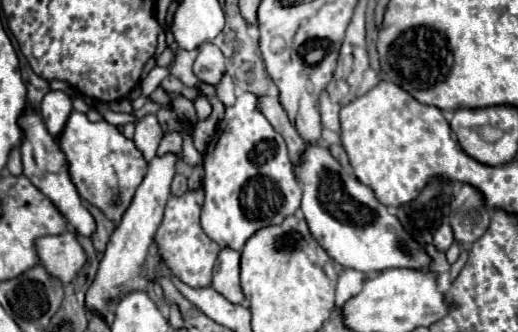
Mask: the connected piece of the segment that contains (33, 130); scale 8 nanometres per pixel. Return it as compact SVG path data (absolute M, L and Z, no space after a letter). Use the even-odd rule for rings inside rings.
M25 111L25 115L19 119L21 129L25 131L25 141L21 143L23 153L23 175L45 195L51 199L51 203L63 213L67 221L67 229L75 231L83 237L93 237L95 233L95 219L89 213L89 209L83 205L79 193L75 193L75 185L71 185L71 177L67 177L67 159L63 157L63 151L59 145L55 145L55 139L45 129L41 117L33 111Z

